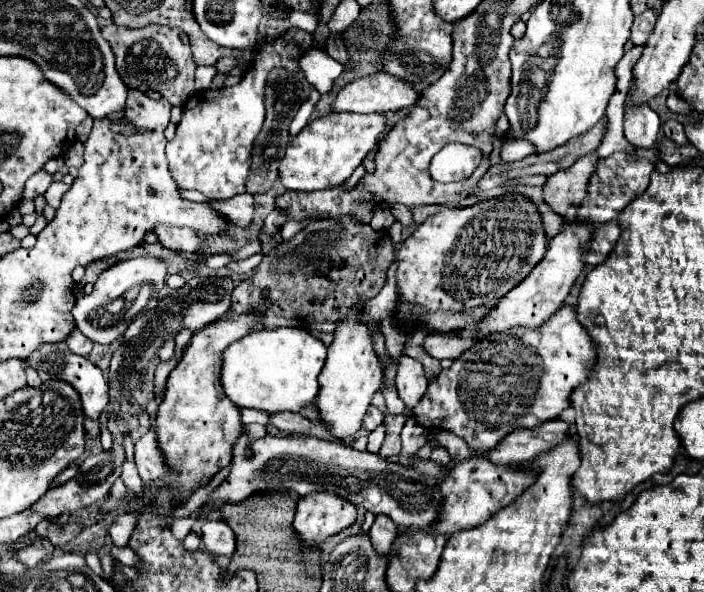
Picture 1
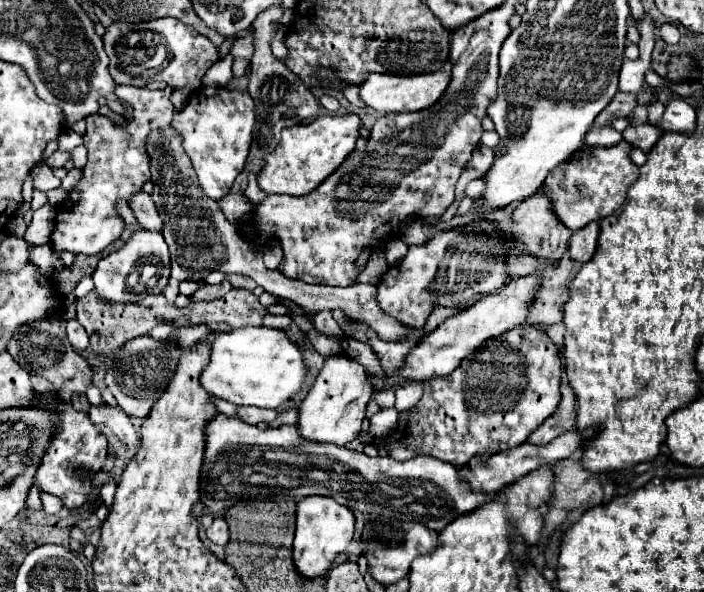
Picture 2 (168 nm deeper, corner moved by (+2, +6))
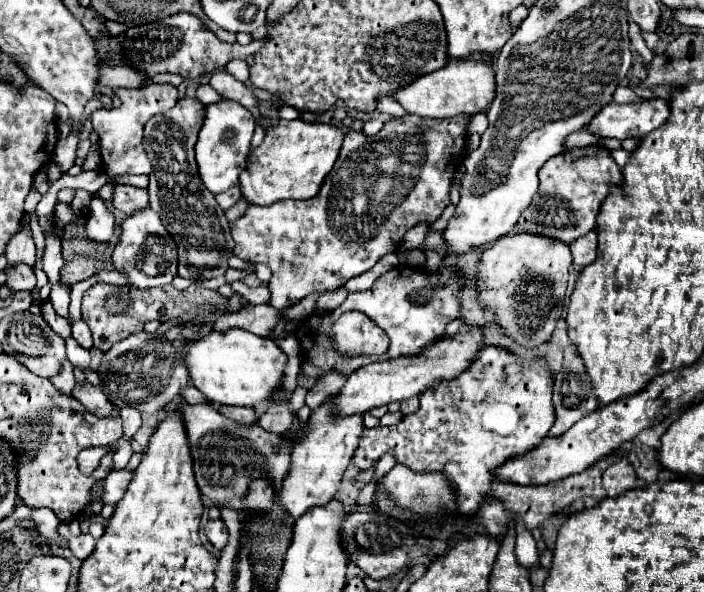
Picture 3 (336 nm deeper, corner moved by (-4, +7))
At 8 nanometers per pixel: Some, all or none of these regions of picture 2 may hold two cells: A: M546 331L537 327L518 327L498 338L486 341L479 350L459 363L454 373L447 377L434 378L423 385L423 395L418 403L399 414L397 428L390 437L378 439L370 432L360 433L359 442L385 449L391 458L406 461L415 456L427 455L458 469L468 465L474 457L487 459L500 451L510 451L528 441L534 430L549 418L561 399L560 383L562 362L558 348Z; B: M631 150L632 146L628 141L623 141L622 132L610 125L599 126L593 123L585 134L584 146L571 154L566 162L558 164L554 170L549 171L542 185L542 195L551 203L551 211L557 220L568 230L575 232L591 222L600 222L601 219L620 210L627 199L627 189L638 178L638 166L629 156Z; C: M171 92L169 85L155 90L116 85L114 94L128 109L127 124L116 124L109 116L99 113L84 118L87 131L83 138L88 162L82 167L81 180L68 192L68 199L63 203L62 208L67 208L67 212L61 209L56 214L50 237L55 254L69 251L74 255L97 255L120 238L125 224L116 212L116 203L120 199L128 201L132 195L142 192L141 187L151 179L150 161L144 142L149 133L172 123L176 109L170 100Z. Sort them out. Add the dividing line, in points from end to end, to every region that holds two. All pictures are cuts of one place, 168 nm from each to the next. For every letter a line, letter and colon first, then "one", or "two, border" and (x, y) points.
A: one
B: two, border (622, 141), (620, 140), (614, 145), (607, 146), (584, 146)
C: one

